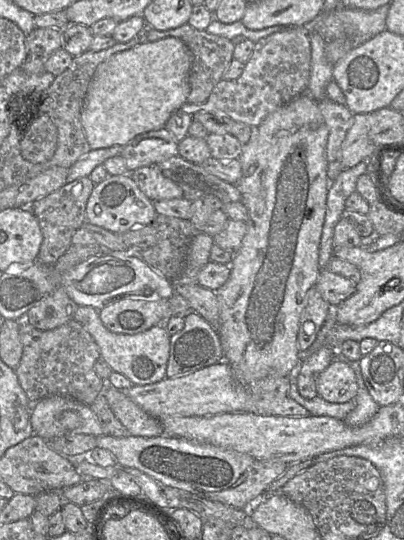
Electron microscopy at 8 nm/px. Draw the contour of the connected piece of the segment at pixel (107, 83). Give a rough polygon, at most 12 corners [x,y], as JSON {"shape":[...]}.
{"shape":[[176,37],[100,63],[81,109],[90,148],[125,146],[187,102]]}

